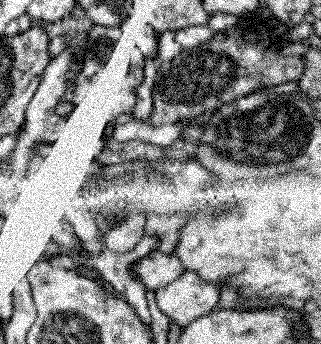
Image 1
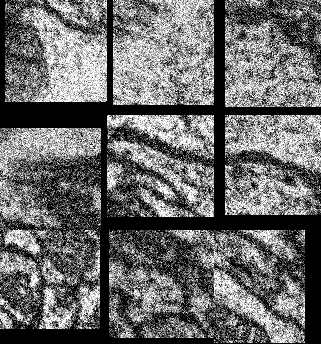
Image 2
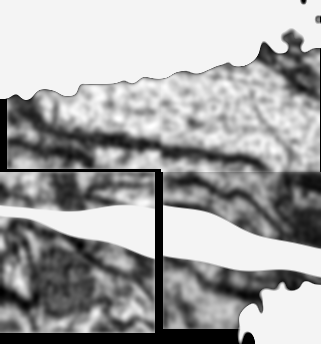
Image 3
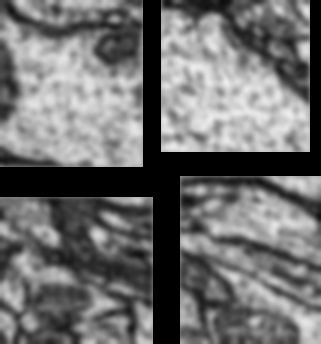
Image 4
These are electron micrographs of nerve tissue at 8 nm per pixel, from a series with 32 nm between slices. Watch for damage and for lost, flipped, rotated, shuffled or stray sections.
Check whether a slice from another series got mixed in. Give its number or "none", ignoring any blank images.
1

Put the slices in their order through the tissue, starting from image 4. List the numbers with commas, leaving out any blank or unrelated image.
4, 2, 3

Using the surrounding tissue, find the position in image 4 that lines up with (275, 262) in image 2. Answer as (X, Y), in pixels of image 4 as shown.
(303, 265)

